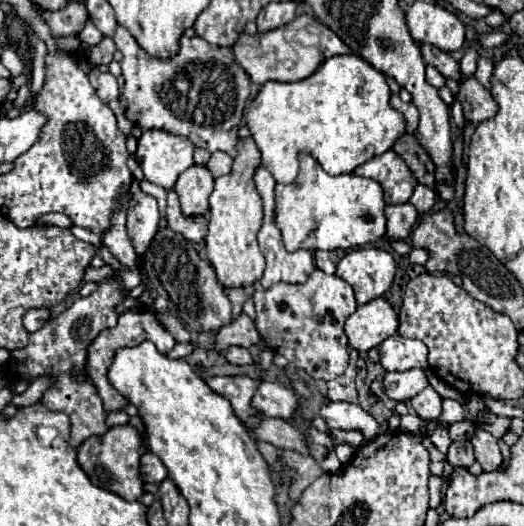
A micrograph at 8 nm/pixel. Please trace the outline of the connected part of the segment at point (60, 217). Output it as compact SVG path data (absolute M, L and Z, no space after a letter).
M52 212L41 216L38 223L41 223L41 225L55 225L65 229L68 229L73 225L68 216L57 212Z

